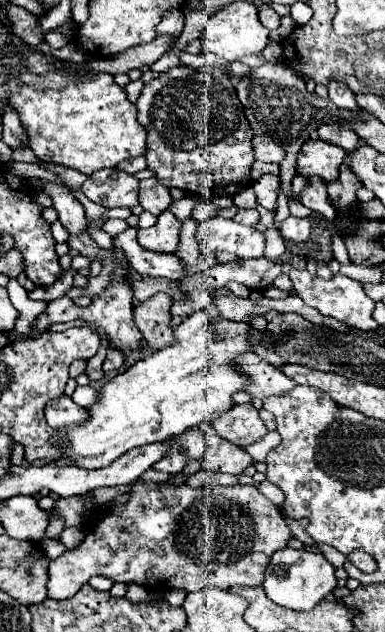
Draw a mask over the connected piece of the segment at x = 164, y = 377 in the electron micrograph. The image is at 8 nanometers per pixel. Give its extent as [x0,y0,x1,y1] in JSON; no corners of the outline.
[58,304,256,468]

